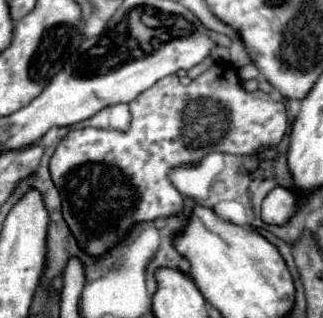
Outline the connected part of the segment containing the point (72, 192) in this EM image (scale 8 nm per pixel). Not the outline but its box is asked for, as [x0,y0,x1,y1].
[49,62,287,258]

